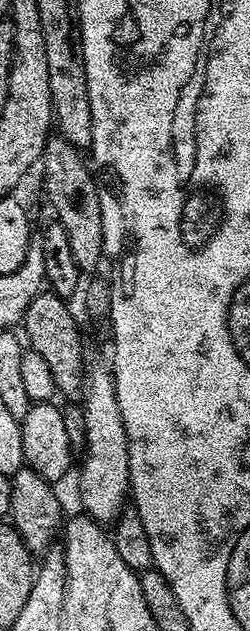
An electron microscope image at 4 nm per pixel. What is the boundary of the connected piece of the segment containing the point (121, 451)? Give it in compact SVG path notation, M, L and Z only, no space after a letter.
M107 366L87 368L82 406L86 417L86 429L82 448L84 464L80 467L80 503L84 506L81 508L97 523L112 525L124 510L130 495L130 457L122 413L118 409L116 382Z

